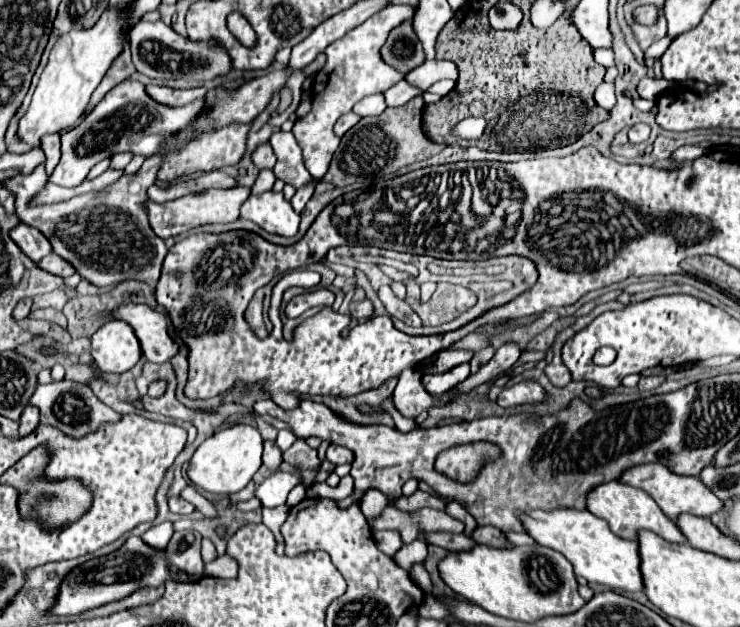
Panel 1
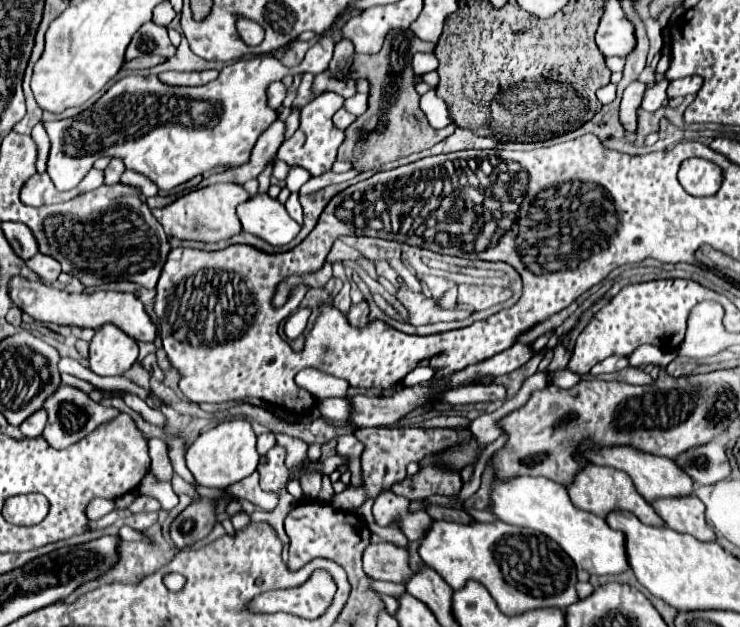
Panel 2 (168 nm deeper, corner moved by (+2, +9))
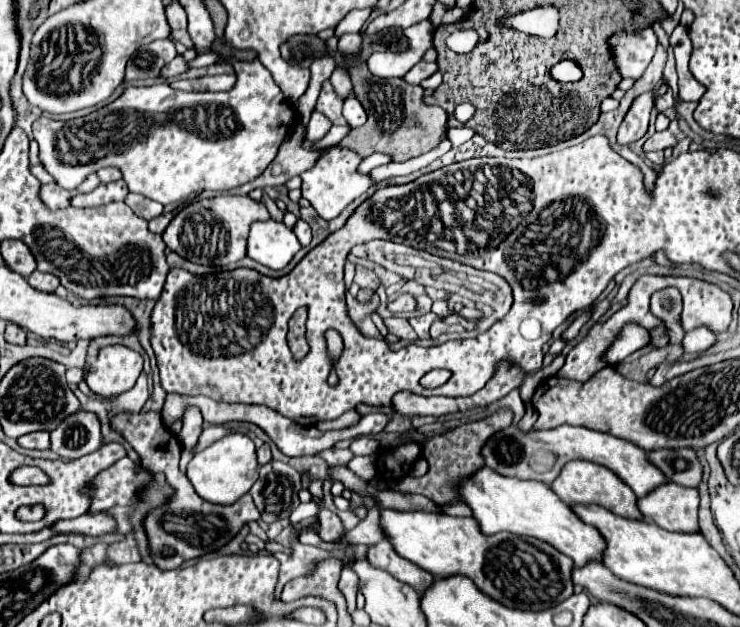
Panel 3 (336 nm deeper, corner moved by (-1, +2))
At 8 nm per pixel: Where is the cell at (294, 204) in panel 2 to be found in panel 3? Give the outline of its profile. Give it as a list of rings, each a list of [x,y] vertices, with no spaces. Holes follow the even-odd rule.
[[[297,220],[297,224],[295,224],[295,228],[293,228],[293,232],[295,232],[295,236],[299,238],[299,242],[303,244],[303,246],[307,246],[309,242],[311,242],[311,226],[305,222],[305,220]]]

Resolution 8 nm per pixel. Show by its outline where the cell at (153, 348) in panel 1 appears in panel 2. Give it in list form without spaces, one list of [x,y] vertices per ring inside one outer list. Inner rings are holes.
[[[12,277],[10,279],[10,299],[12,303],[30,315],[36,321],[42,323],[54,323],[54,325],[66,325],[66,327],[90,327],[100,329],[106,323],[116,325],[126,335],[130,335],[136,341],[148,341],[152,343],[156,337],[156,327],[150,321],[142,301],[132,293],[118,293],[118,291],[96,291],[96,293],[66,293],[58,287],[44,285],[42,281],[30,281],[24,277]]]

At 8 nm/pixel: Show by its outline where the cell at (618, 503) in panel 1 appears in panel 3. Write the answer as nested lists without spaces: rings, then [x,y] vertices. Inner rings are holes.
[[[569,462],[561,474],[557,476],[557,480],[551,484],[551,488],[555,490],[555,494],[567,504],[567,506],[575,506],[575,504],[599,504],[623,518],[633,518],[633,520],[643,520],[643,514],[637,508],[637,496],[635,492],[611,470],[607,470],[605,466],[597,466],[593,462]]]

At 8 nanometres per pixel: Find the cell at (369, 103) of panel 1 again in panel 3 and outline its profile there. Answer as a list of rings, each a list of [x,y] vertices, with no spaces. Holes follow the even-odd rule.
[[[347,98],[345,104],[343,104],[343,116],[347,120],[347,124],[351,128],[357,128],[357,126],[363,126],[365,120],[367,120],[367,114],[361,106],[361,102],[357,98]]]

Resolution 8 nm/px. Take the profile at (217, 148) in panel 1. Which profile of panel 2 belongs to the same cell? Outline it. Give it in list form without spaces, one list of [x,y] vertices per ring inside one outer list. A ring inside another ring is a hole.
[[[248,57],[226,65],[218,79],[200,87],[172,87],[162,83],[156,75],[124,77],[116,81],[92,107],[78,113],[76,117],[44,123],[50,137],[48,175],[58,191],[70,191],[92,169],[94,161],[106,155],[110,159],[122,159],[126,169],[142,173],[152,183],[156,183],[162,193],[166,193],[214,167],[234,169],[244,165],[250,159],[258,137],[278,119],[276,111],[268,107],[266,89],[272,81],[280,81],[288,73],[292,71],[274,57]]]

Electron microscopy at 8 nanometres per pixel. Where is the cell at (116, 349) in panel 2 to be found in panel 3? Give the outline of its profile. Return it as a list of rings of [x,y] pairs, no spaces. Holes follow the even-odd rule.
[[[121,344],[105,346],[91,364],[85,382],[99,396],[115,396],[133,388],[141,370],[143,358],[139,352]]]

